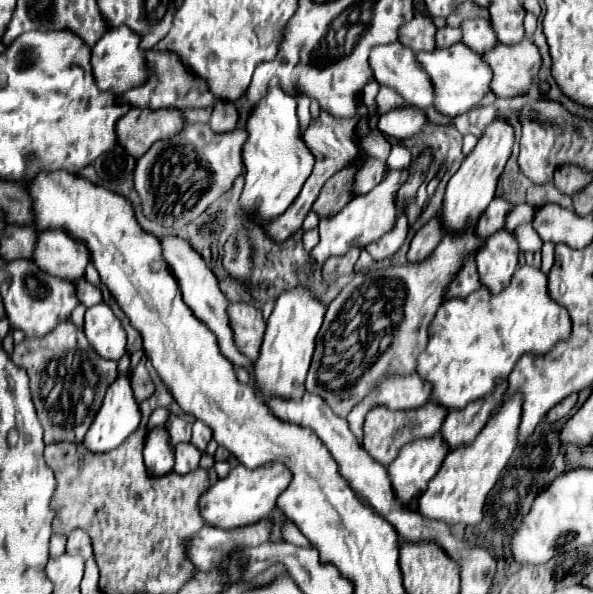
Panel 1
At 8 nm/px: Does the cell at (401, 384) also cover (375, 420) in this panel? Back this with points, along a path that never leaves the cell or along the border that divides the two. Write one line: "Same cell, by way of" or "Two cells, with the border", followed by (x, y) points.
Two cells, with the border (362, 442), (362, 427), (366, 415), (371, 410), (374, 410), (376, 407), (387, 407), (391, 410), (410, 410), (421, 407), (423, 404), (429, 402)

